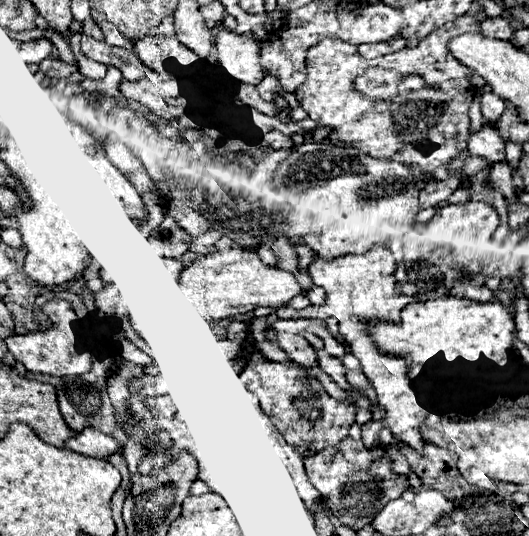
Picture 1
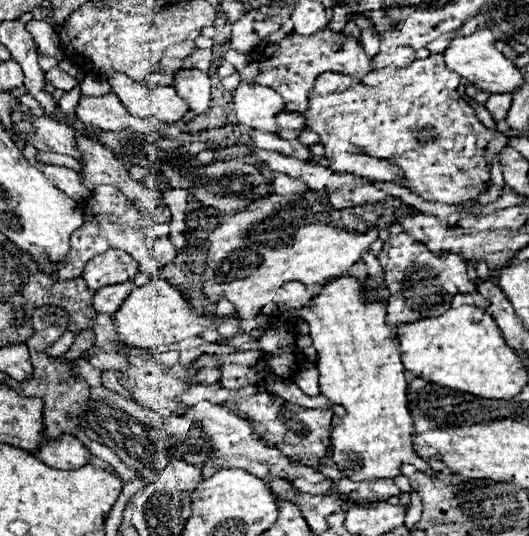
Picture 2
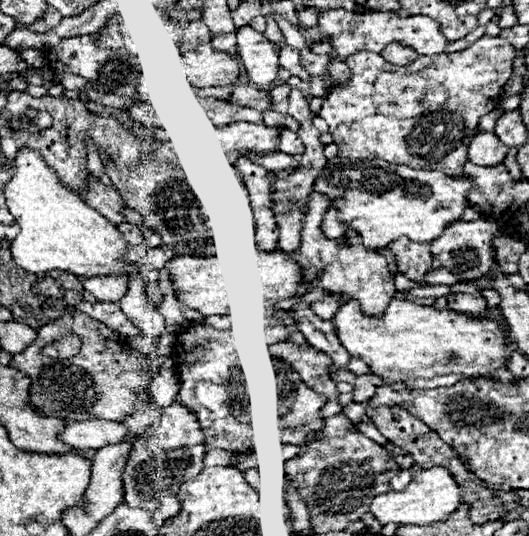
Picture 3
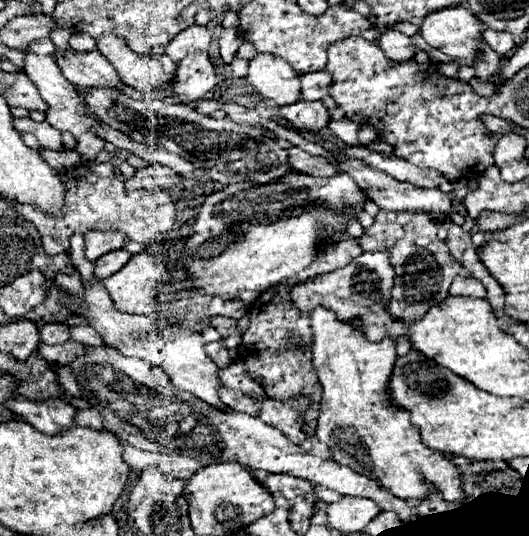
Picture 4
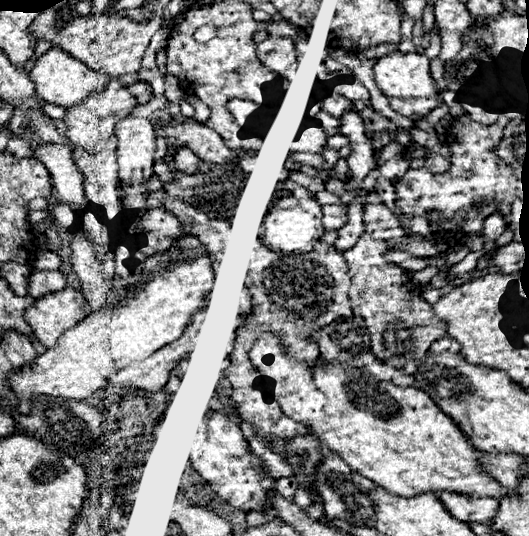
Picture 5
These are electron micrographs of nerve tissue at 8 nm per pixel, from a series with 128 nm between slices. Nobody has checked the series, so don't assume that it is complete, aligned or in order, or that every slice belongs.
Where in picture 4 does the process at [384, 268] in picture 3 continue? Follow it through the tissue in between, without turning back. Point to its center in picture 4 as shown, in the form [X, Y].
[370, 435]

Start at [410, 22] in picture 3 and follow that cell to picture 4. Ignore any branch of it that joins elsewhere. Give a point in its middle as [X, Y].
[276, 26]

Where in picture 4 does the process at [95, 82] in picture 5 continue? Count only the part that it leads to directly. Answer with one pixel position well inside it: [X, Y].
[156, 73]

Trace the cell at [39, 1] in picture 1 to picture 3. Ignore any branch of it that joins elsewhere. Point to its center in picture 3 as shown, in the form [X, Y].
[17, 0]

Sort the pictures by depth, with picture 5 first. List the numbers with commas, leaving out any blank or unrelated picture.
5, 4, 2, 1, 3

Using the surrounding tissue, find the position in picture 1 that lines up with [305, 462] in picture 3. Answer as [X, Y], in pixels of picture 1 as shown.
[327, 466]

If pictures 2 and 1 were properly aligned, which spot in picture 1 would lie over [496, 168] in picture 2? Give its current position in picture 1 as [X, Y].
[491, 154]

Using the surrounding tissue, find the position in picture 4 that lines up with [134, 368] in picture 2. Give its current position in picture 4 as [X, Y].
[139, 339]

